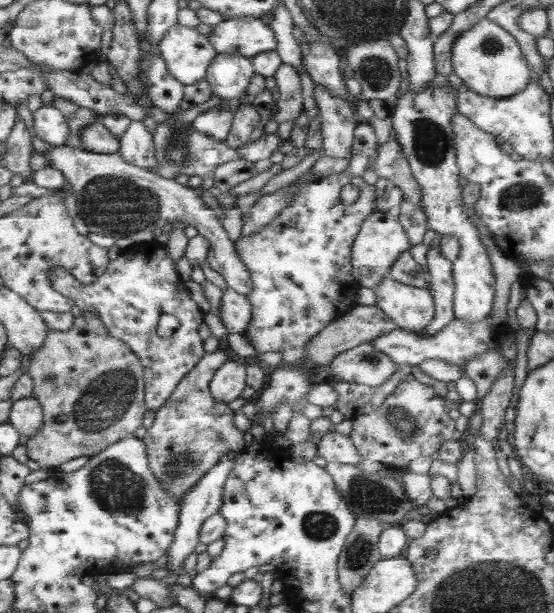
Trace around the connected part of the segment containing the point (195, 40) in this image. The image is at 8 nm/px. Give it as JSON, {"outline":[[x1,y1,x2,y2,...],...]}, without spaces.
{"outline":[[179,23,161,41,160,48,174,77,187,85,195,85,206,80,214,59,220,54,210,35,200,34,196,27,190,28]]}

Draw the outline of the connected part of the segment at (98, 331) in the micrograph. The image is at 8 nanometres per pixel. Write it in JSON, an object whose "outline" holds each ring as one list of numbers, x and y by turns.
{"outline":[[83,312,77,318,77,322,72,330,66,332,62,331,50,331,48,338,42,348,38,350,38,354,34,354,30,360,30,375,34,378,36,389,34,396,42,402,42,406,45,408,45,420,44,426,40,429,40,432,34,437,29,437,27,444,29,458,35,461,39,461,42,468,48,468,52,473,58,469,61,464,68,462,68,460,74,460,74,458,80,458,80,456,88,456,90,458,94,455,102,453,102,451,109,448,116,442,120,442,123,438,129,437,134,434,136,430,140,430,142,426,145,426,145,417,150,412,149,404,146,402,147,399,147,372,145,371,145,364,142,359,124,340,120,338,114,338,110,334,109,328,104,322,92,312]]}

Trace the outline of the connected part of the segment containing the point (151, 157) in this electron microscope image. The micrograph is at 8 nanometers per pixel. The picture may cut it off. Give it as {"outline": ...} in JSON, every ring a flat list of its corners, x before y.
{"outline":[[133,121,128,132,121,138,121,142,120,153,128,162,151,171,156,171,156,168,160,166,158,155,156,155,154,133,144,122]]}

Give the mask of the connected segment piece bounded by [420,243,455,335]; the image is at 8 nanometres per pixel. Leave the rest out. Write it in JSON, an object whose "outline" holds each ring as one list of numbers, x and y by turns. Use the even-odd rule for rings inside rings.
{"outline":[[440,243,438,246,430,246,429,259,429,288,437,303,437,318,426,330,422,330,422,335,434,335,444,330,452,320,455,320,454,313,454,291,455,281,453,278,452,264,444,256]]}

